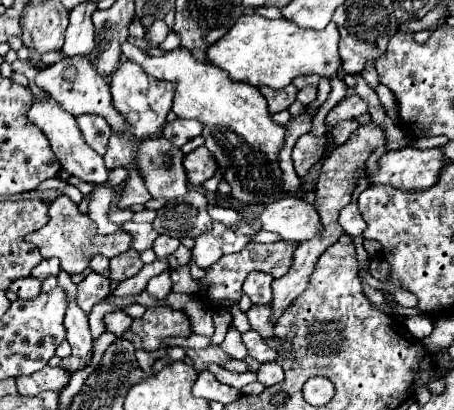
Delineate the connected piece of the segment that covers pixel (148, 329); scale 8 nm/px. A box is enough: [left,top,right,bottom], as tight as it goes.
[132,307,192,353]

